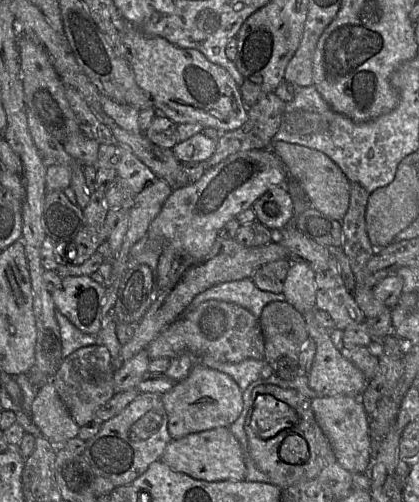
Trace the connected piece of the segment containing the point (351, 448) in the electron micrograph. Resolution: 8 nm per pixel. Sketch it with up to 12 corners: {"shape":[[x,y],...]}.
{"shape":[[358,397],[311,401],[339,464],[369,474],[369,416]]}

